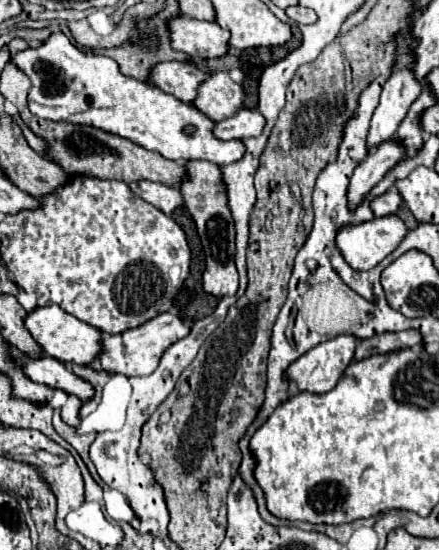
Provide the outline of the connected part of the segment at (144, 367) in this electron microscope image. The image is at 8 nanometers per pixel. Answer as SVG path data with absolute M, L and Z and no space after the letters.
M161 313L153 319L149 319L147 323L139 325L137 329L129 329L125 333L117 333L117 335L105 335L101 339L101 355L99 355L99 365L103 371L107 373L119 373L125 377L137 377L137 375L151 375L157 365L161 355L165 353L165 349L183 339L189 333L189 327L183 325L183 321L173 315L173 313Z

